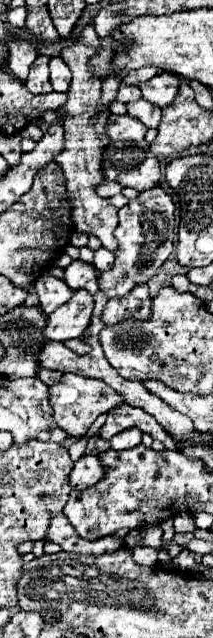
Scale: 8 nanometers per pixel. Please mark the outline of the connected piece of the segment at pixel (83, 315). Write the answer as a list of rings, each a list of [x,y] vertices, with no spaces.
[[[86,289],[74,291],[74,297],[48,315],[46,337],[52,341],[66,341],[80,337],[90,325],[94,311],[94,297]]]

